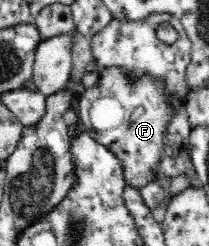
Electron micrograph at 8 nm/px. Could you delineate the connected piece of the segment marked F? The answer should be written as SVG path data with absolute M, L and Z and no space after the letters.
M114 65L104 67L98 75L98 83L88 87L80 95L78 115L86 132L98 143L118 156L126 186L136 189L155 181L158 164L163 156L165 135L177 105L173 105L171 91L165 89L161 79L149 73L133 75Z

